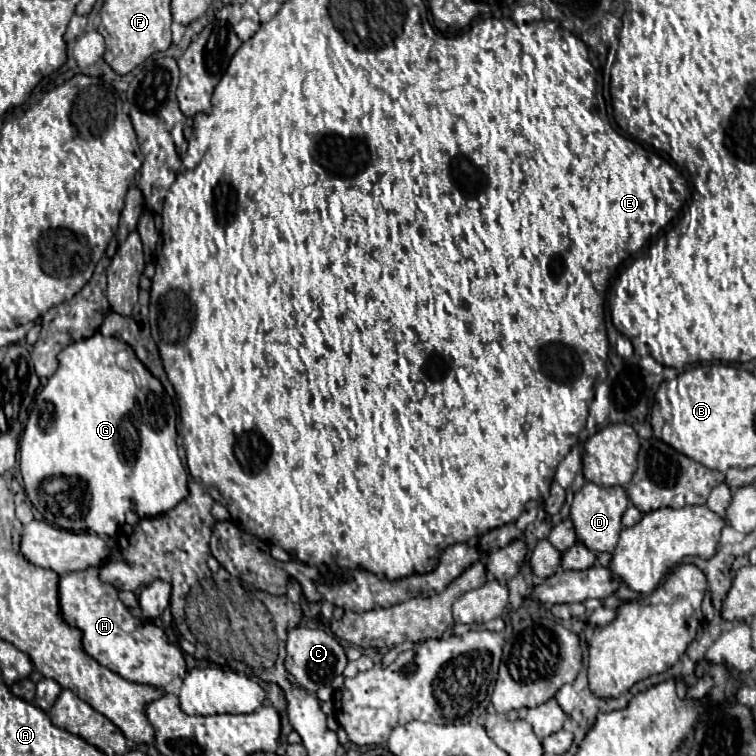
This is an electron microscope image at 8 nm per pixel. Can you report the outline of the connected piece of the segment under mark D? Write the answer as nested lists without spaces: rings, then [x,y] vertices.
[[[587,482],[573,498],[571,504],[571,520],[577,532],[577,538],[593,552],[613,552],[619,540],[619,534],[623,530],[621,524],[621,516],[627,510],[629,498],[627,492],[621,486],[613,486],[613,488],[605,488],[605,486],[597,486],[593,482]]]

